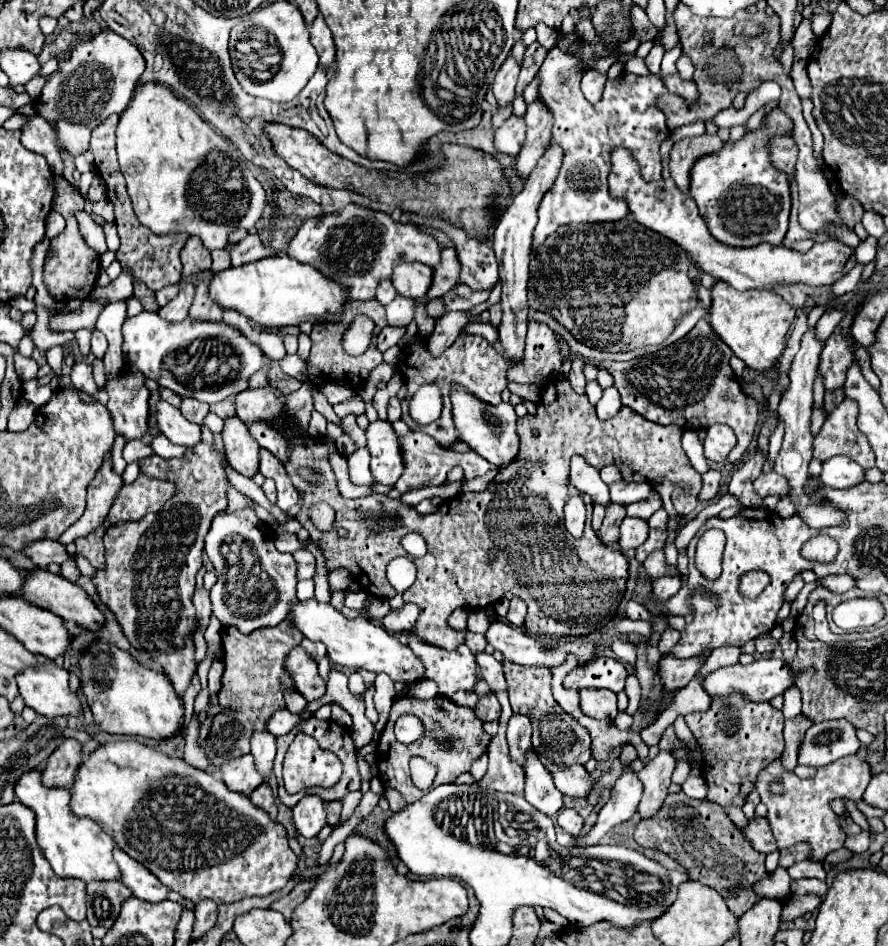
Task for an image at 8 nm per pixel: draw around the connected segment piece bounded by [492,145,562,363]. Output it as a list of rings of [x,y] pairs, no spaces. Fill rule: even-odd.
[[[552,145],[546,149],[546,153],[540,157],[536,169],[530,173],[528,181],[524,183],[524,189],[516,195],[512,205],[504,211],[500,217],[500,223],[496,227],[496,233],[492,237],[492,245],[498,257],[500,265],[500,281],[502,281],[502,323],[500,323],[500,343],[506,349],[508,359],[514,363],[524,357],[524,337],[528,327],[528,279],[530,279],[530,243],[532,243],[532,231],[536,227],[536,209],[540,203],[540,197],[552,187],[552,181],[556,179],[556,173],[560,169],[562,153],[558,145]]]

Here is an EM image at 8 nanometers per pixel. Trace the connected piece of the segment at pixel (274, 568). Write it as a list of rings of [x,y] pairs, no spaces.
[[[246,507],[236,513],[218,513],[212,519],[210,531],[206,535],[206,553],[218,575],[218,581],[210,589],[210,601],[214,607],[214,615],[224,627],[234,625],[240,629],[240,633],[252,633],[254,629],[272,627],[286,619],[288,605],[296,601],[296,563],[292,555],[280,553],[274,547],[274,529],[260,521],[254,509]]]

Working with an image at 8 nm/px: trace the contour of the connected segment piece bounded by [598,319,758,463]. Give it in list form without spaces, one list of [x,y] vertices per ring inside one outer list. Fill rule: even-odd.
[[[700,319],[696,327],[680,341],[654,351],[650,355],[634,357],[626,363],[604,361],[598,363],[606,367],[614,377],[614,387],[622,397],[622,405],[640,413],[648,421],[660,425],[678,425],[680,429],[706,429],[714,423],[726,423],[734,429],[738,439],[736,455],[728,459],[738,463],[742,453],[754,439],[758,423],[758,405],[742,393],[738,377],[730,367],[732,349],[712,331],[706,319]]]

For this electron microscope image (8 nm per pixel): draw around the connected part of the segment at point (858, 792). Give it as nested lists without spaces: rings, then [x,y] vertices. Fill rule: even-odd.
[[[848,755],[840,761],[820,767],[814,779],[800,779],[792,771],[784,771],[780,765],[780,759],[772,761],[764,771],[758,773],[756,787],[762,797],[762,803],[768,807],[766,819],[770,821],[778,849],[786,849],[798,841],[808,841],[812,847],[810,859],[816,859],[816,861],[822,861],[830,851],[840,849],[844,845],[846,835],[838,827],[838,815],[830,809],[830,801],[836,797],[848,797],[852,801],[860,799],[870,777],[872,777],[870,767],[858,755]],[[776,779],[784,789],[782,793],[770,791],[770,785]]]

